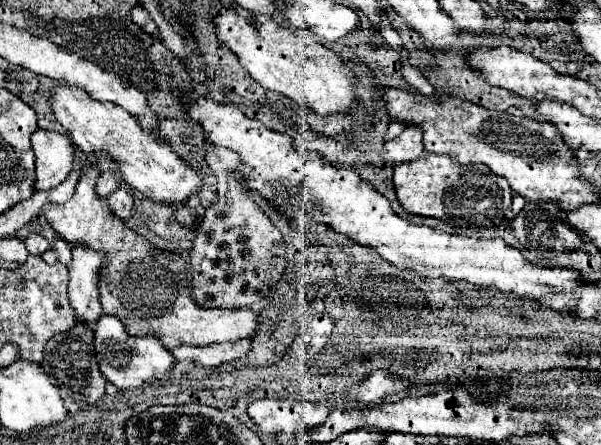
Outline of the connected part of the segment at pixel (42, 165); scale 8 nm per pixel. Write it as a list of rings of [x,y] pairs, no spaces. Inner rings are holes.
[[[37,130],[31,136],[31,146],[35,152],[35,190],[61,184],[75,166],[73,144],[63,134]]]

